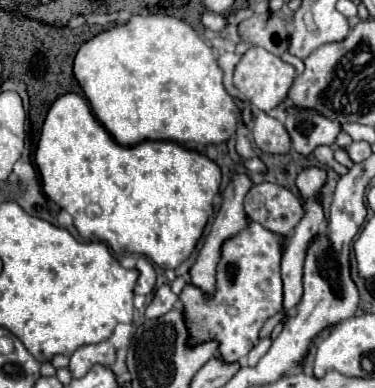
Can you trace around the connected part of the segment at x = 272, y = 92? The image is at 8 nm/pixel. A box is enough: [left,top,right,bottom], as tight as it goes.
[234,48,296,112]

